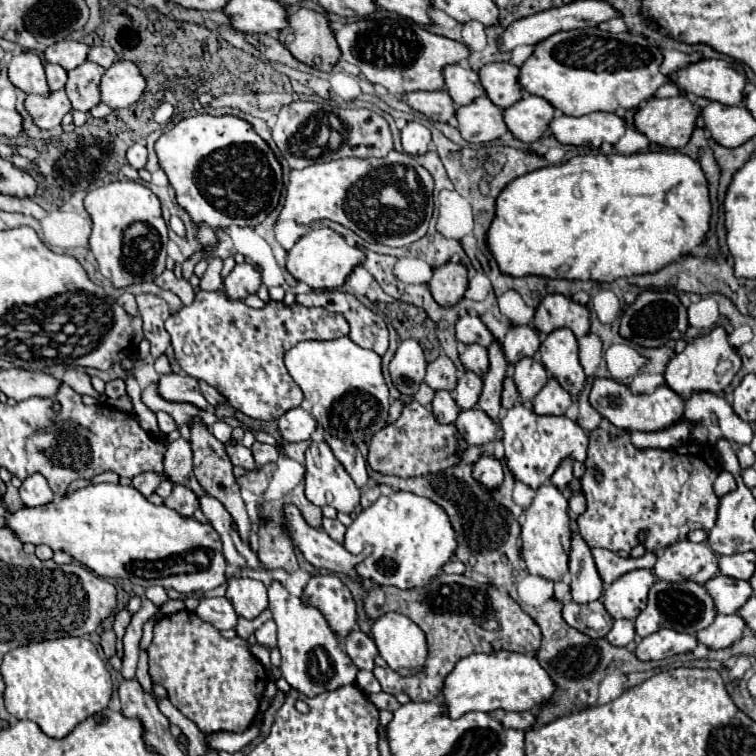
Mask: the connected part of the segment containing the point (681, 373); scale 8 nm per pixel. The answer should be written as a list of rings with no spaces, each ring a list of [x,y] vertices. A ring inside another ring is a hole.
[[[717,325],[713,327],[709,333],[705,335],[699,335],[695,337],[693,341],[687,343],[687,347],[673,355],[667,369],[665,369],[665,383],[675,391],[679,393],[683,399],[687,399],[691,395],[691,391],[713,391],[713,393],[721,393],[729,383],[731,379],[735,377],[735,373],[741,369],[741,357],[737,355],[735,347],[729,345],[729,335],[727,331]],[[727,361],[729,363],[729,369],[725,373],[721,373],[717,367],[719,363]]]

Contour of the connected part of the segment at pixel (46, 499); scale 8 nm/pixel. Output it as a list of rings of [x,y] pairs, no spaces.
[[[41,473],[29,475],[23,481],[19,493],[21,493],[21,501],[27,507],[39,507],[39,505],[51,503],[55,499],[55,493],[49,489],[49,483],[47,483],[47,479]]]

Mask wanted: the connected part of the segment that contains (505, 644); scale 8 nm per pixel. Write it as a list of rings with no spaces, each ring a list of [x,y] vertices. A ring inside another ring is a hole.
[[[439,575],[427,587],[421,589],[397,589],[379,587],[365,599],[365,611],[371,619],[379,619],[383,613],[397,611],[417,623],[429,643],[429,657],[425,669],[417,675],[401,677],[399,673],[383,667],[375,667],[373,673],[385,693],[407,693],[411,701],[439,701],[445,677],[455,669],[457,661],[473,653],[493,651],[519,651],[535,655],[541,647],[541,629],[533,617],[529,617],[521,605],[509,595],[497,591],[493,585],[477,583],[465,575]]]

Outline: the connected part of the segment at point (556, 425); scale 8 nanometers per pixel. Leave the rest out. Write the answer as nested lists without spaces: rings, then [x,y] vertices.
[[[517,403],[507,415],[501,419],[503,427],[503,445],[505,445],[505,459],[507,467],[513,471],[515,479],[527,483],[529,487],[537,489],[547,481],[559,463],[567,457],[573,461],[585,461],[589,439],[579,423],[567,419],[565,415],[537,415],[533,413],[531,405]]]

